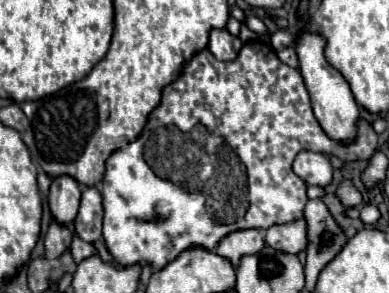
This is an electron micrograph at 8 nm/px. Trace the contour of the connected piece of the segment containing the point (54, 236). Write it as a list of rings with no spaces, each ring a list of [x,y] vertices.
[[[52,223],[50,231],[46,235],[46,255],[48,255],[48,259],[60,261],[60,257],[70,249],[70,241],[72,241],[72,231]]]

